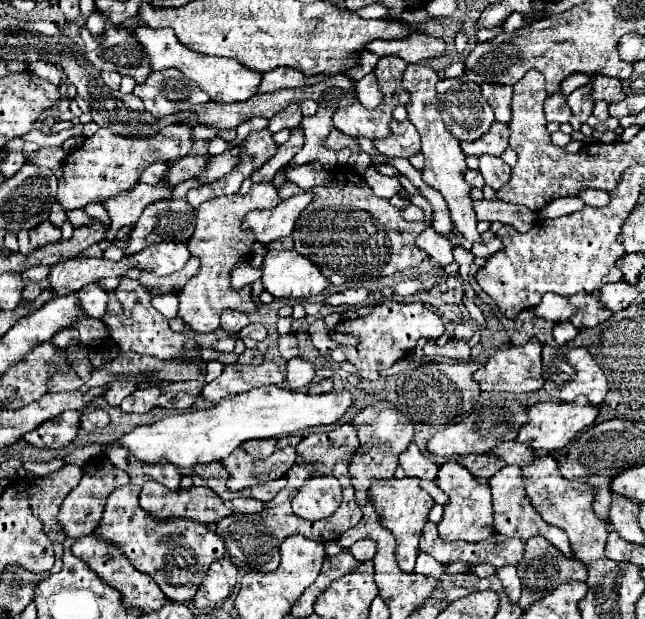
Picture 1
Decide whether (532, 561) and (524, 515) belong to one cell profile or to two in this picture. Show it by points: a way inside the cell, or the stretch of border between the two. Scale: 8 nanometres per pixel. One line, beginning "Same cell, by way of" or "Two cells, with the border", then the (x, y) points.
Two cells, with the border (525, 541), (531, 537), (544, 537), (553, 547), (560, 551), (560, 554), (569, 559), (575, 559)

